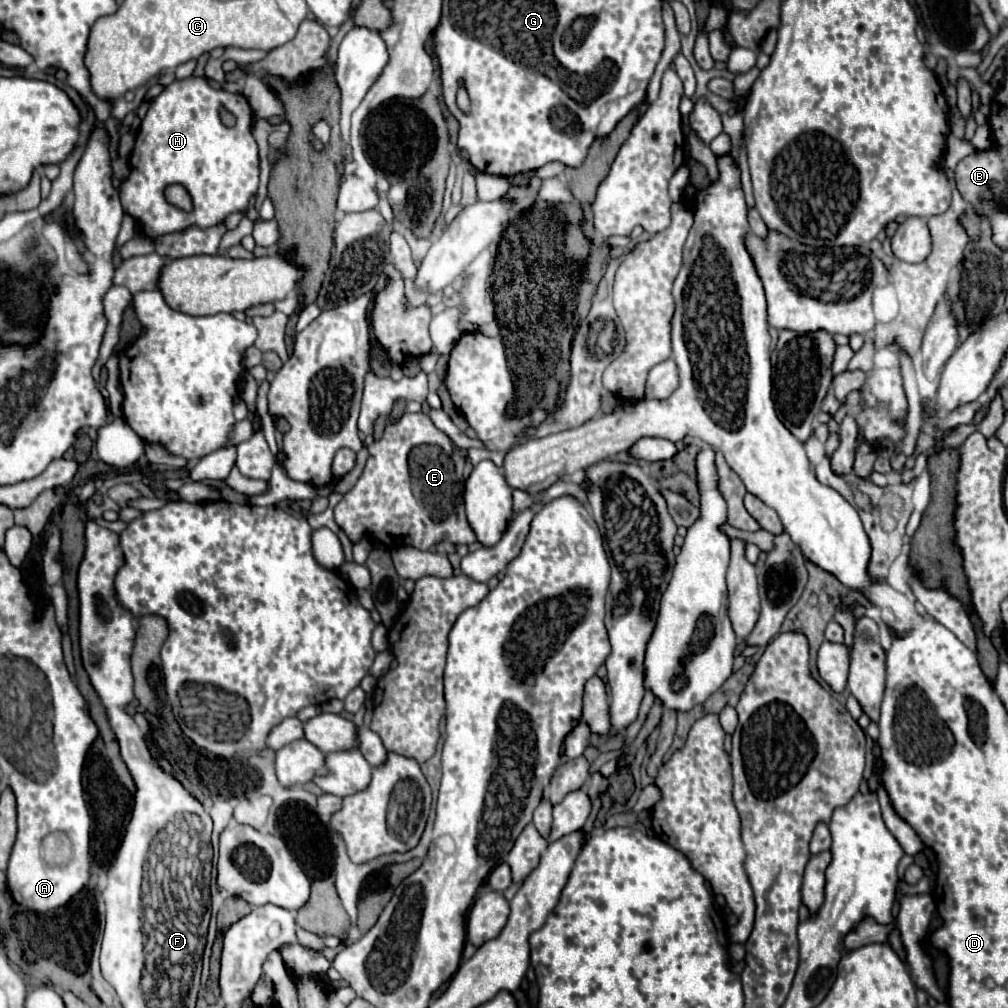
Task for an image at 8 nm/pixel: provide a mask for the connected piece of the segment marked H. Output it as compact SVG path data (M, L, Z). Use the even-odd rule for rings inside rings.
M201 76L175 80L173 84L165 86L163 92L155 96L149 104L149 110L143 118L143 124L131 154L131 174L121 184L121 202L125 212L139 220L139 224L143 226L143 232L149 238L157 238L159 234L181 232L189 226L209 228L209 226L221 224L233 212L247 210L251 196L257 192L257 182L259 182L257 142L251 136L251 122L253 122L253 112L243 94L215 90ZM221 110L227 110L235 116L235 126L227 128L221 122ZM169 184L183 184L189 190L195 204L193 212L183 212L167 204L163 190Z

